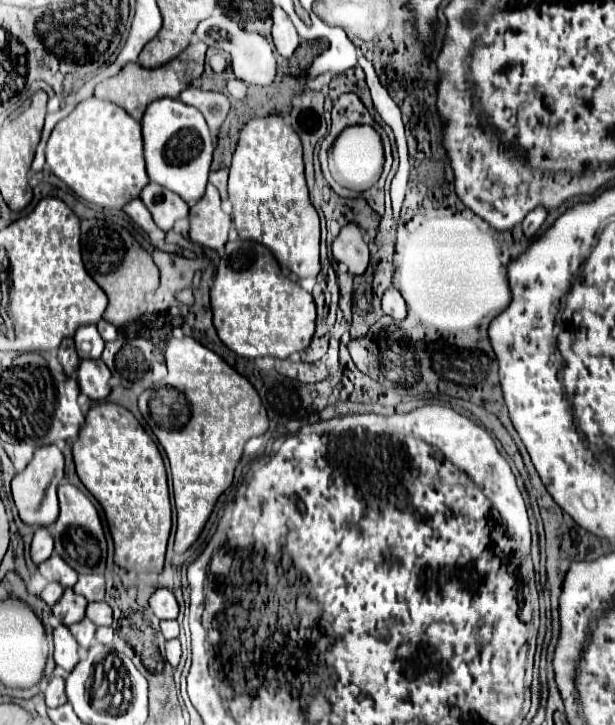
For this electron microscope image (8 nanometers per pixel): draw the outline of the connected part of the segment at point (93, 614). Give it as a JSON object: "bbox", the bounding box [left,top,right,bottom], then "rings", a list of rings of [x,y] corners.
{"bbox":[87,601,111,625],"rings":[[[105,601],[89,603],[87,619],[91,619],[95,625],[111,625],[111,607]]]}

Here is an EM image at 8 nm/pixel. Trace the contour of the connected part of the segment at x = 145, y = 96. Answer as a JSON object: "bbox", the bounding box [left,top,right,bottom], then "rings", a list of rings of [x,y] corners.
{"bbox":[95,41,207,121],"rings":[[[199,41],[199,43],[191,43],[183,53],[177,55],[177,59],[173,59],[173,61],[169,61],[169,63],[157,67],[157,69],[145,69],[139,63],[127,63],[115,77],[105,79],[103,83],[99,83],[95,87],[95,97],[119,105],[133,119],[139,121],[143,117],[143,111],[145,111],[147,103],[151,103],[153,99],[159,99],[159,97],[177,99],[179,91],[183,91],[183,87],[189,87],[189,83],[203,73],[205,53],[207,53],[207,45]]]}

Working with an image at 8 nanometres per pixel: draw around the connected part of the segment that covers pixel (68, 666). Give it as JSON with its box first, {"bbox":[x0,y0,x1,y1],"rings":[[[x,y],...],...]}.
{"bbox":[53,625,79,673],"rings":[[[65,625],[53,629],[53,641],[55,641],[55,663],[69,673],[79,663],[77,641],[73,639],[73,635]]]}

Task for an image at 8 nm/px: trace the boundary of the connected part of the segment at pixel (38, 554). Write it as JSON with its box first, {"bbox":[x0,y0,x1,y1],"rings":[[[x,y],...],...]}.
{"bbox":[31,527,53,565],"rings":[[[41,527],[35,531],[33,543],[31,543],[31,561],[35,565],[47,561],[53,555],[53,539],[51,539],[51,531]]]}

